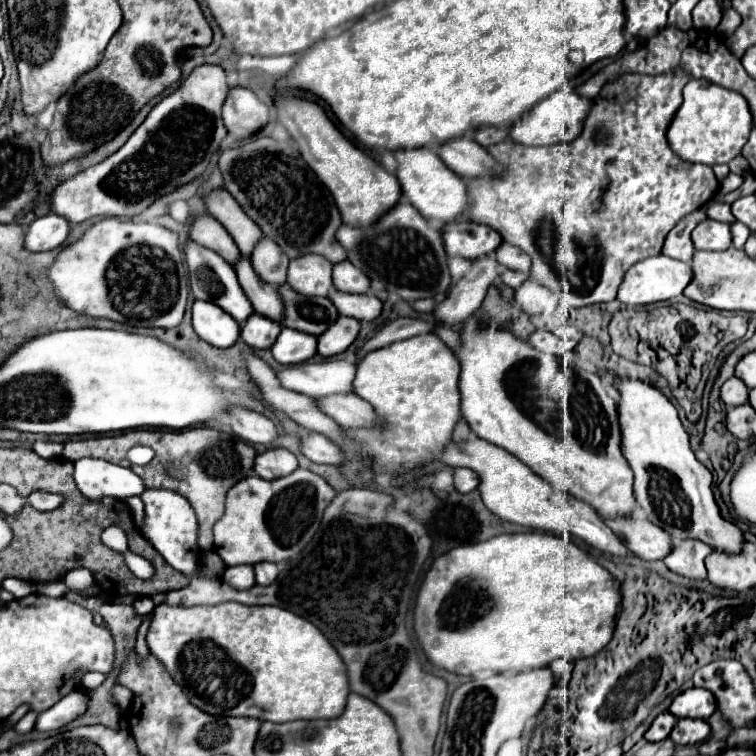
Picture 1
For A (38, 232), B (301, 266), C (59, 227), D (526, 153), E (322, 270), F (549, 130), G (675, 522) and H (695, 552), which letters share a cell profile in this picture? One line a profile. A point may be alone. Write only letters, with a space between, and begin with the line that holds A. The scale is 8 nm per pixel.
A C
B E
D
F
G
H

